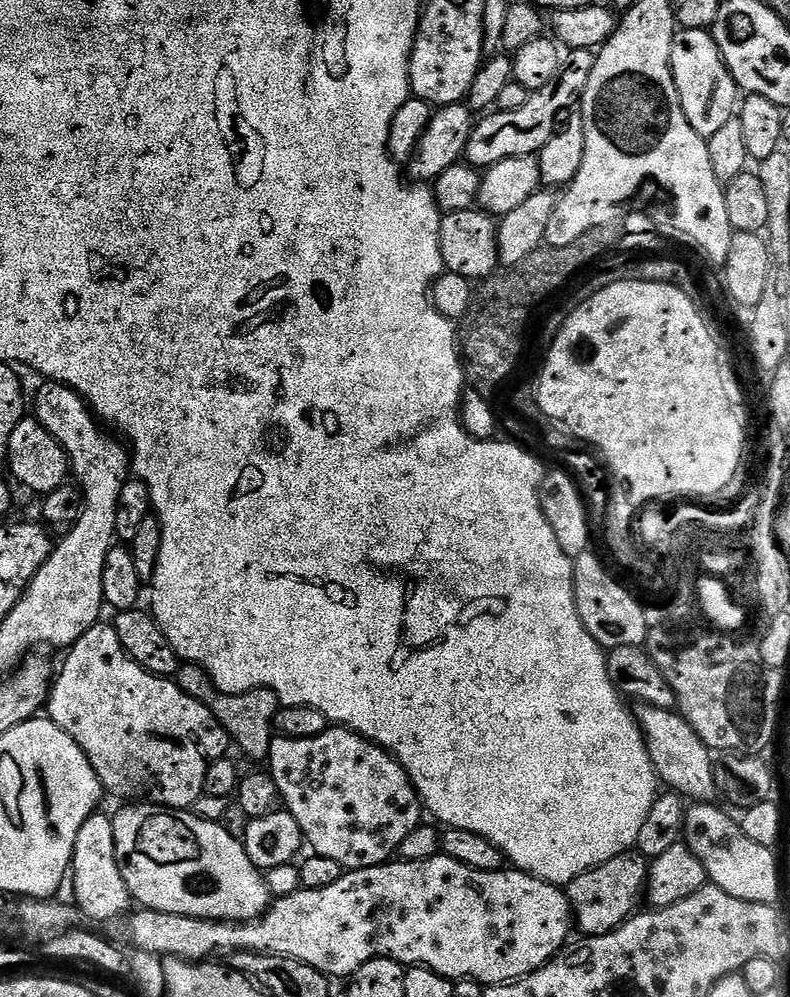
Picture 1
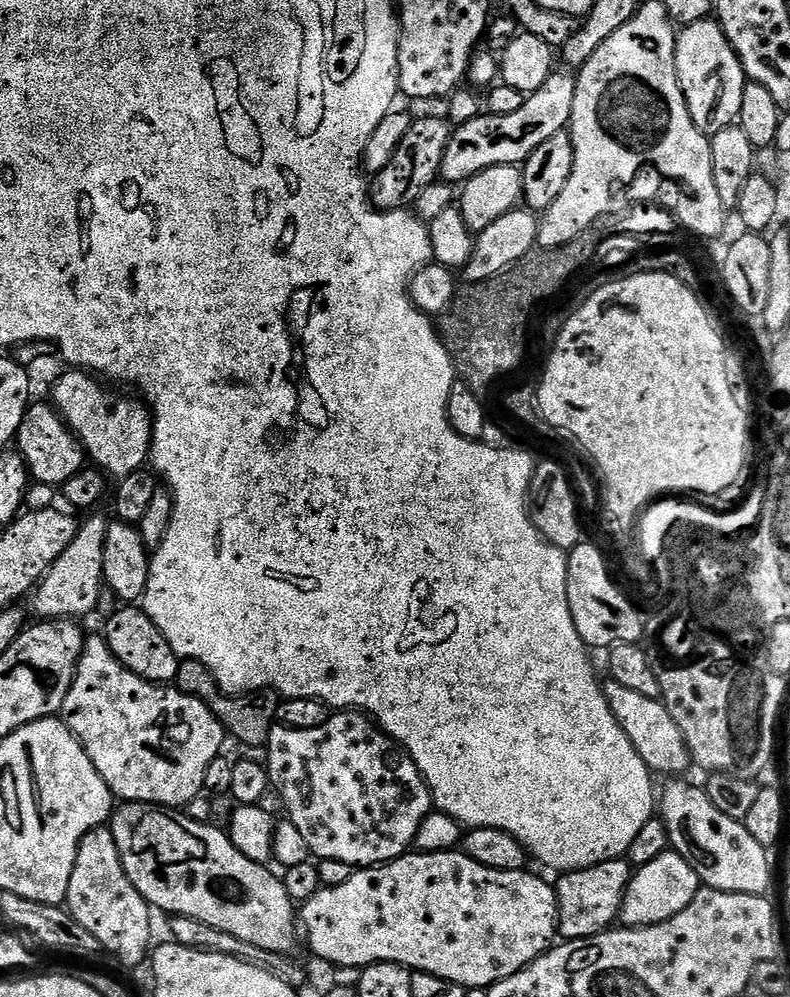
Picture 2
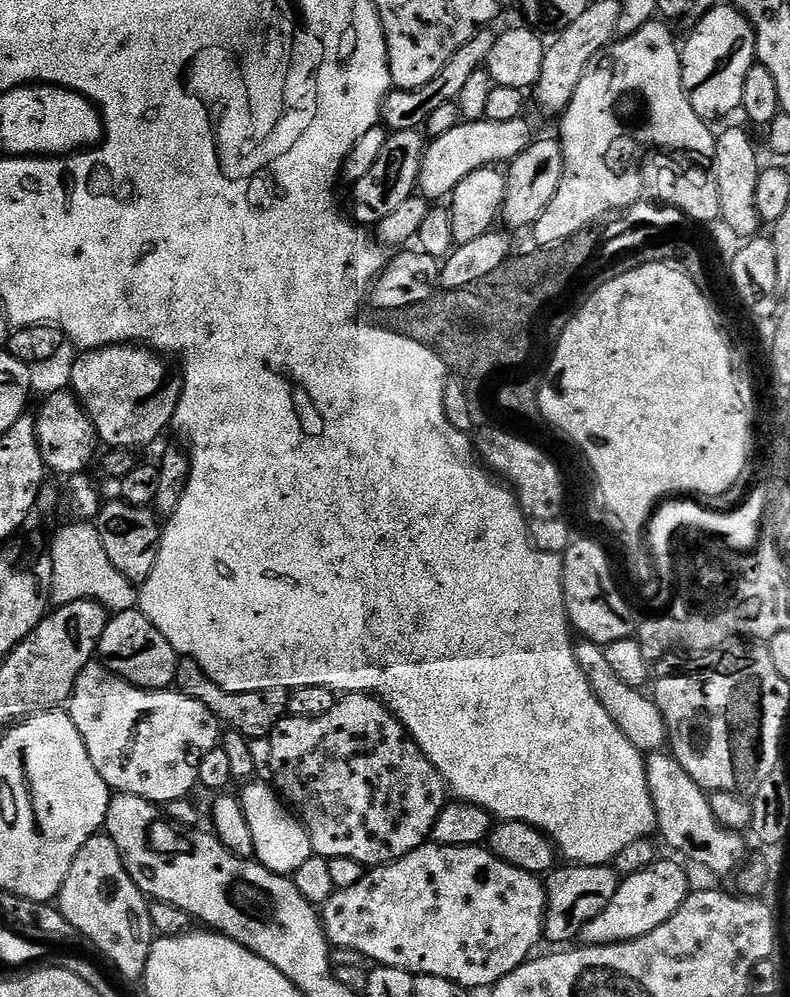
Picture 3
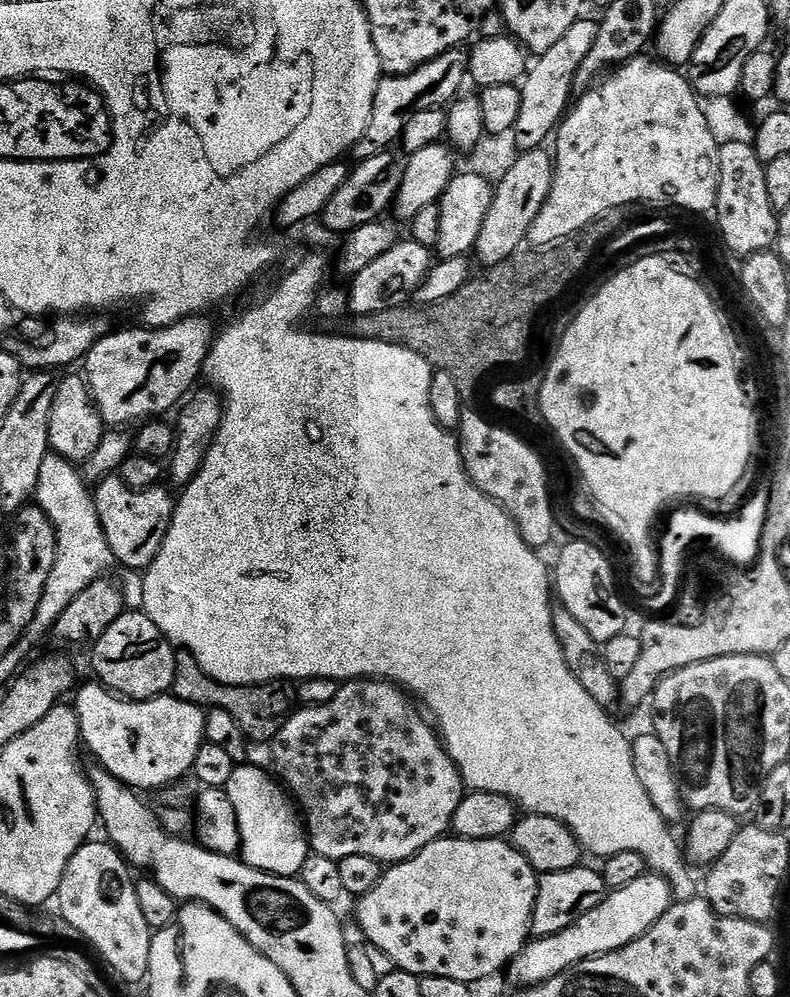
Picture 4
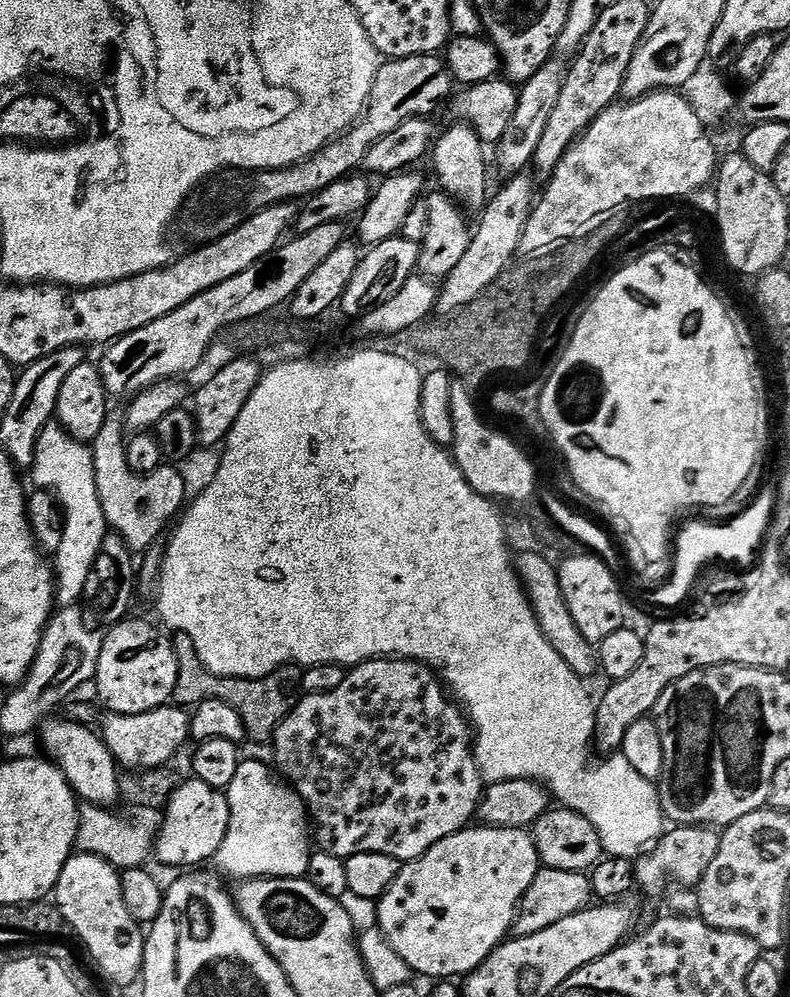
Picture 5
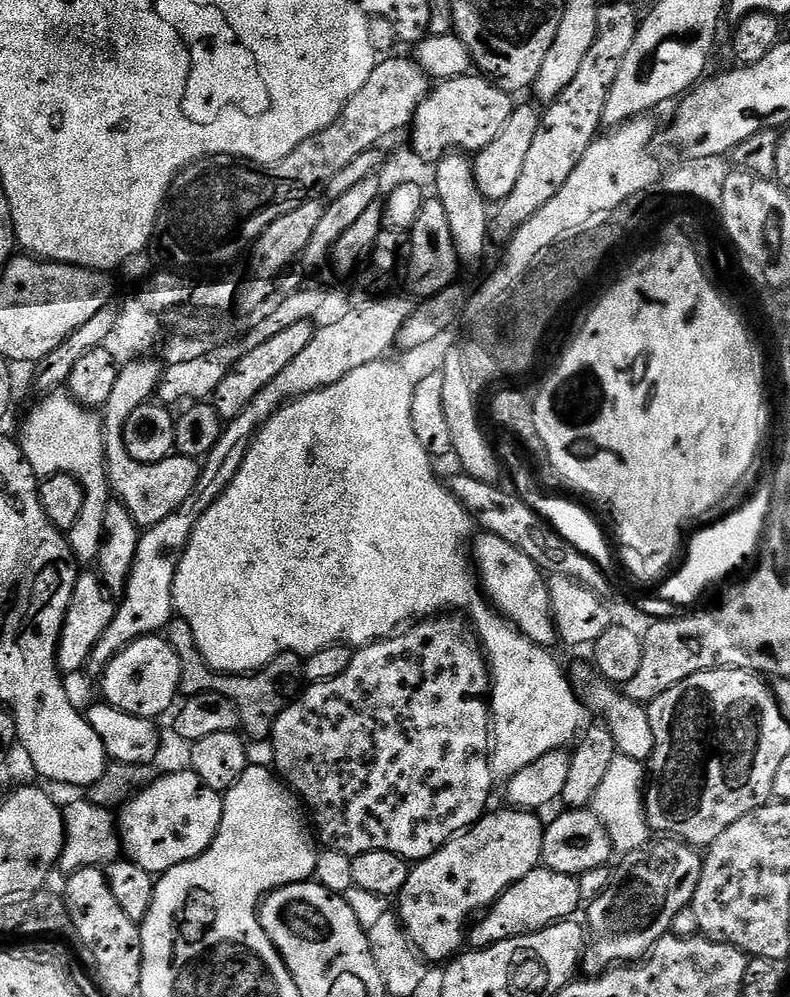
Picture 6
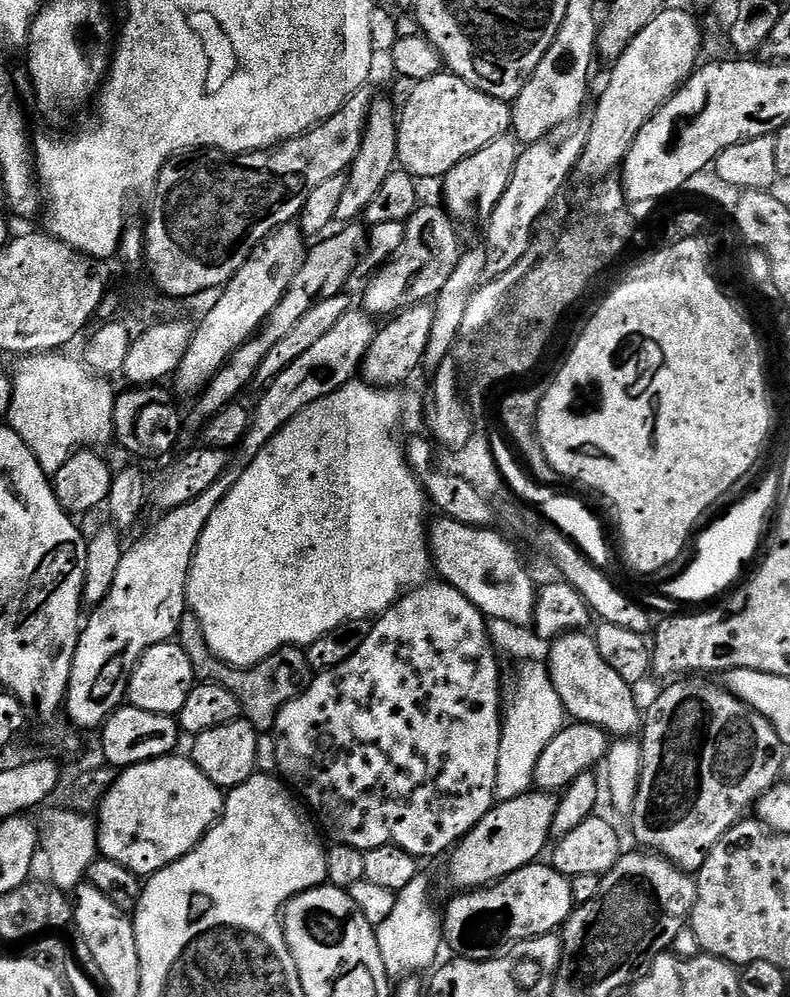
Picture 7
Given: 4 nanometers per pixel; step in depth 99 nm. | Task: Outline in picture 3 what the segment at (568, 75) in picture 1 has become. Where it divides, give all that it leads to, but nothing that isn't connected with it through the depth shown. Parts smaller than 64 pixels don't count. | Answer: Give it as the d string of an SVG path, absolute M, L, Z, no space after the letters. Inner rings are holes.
M528 118L511 120L510 122L494 122L490 119L462 122L449 130L447 134L435 137L425 147L420 171L419 195L429 202L440 202L443 198L451 197L452 191L474 170L490 168L510 162L522 150L532 145L534 133Z

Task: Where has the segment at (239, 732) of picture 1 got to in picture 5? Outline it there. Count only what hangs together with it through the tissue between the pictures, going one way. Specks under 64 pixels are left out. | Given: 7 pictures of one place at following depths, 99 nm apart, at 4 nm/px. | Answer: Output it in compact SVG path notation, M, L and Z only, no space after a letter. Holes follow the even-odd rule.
M175 633L171 637L172 645L178 658L178 682L174 682L174 694L171 703L185 710L191 710L197 704L207 700L221 700L238 710L242 722L246 726L246 737L249 741L257 740L264 744L273 739L278 726L296 708L297 702L304 692L304 668L294 664L284 664L268 676L257 680L243 680L233 676L219 676L204 665L202 658L194 650L194 642L190 642L190 634Z

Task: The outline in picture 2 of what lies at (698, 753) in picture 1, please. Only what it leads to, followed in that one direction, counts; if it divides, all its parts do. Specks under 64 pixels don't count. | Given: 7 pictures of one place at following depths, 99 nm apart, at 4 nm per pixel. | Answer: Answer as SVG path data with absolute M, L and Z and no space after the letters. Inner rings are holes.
M610 678L603 681L602 687L606 702L618 726L624 731L626 738L630 738L634 750L638 750L638 758L642 758L649 772L653 774L661 772L662 775L668 776L664 778L676 778L690 768L690 757L684 735L682 730L678 730L678 722L670 718L670 710L666 710L663 700L646 698L626 686L618 686L618 682Z

